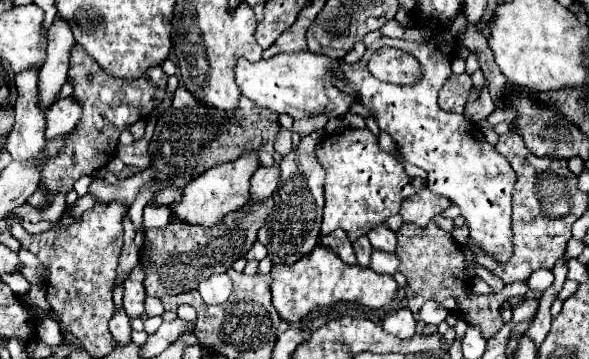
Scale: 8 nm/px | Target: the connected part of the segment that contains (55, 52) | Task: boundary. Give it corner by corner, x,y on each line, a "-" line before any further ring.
56,17
52,27
48,29
48,47
46,47
46,61
40,67
40,101
42,111
56,101
56,93
66,83
66,69
70,59
70,49
74,47
74,35
70,25
64,17

